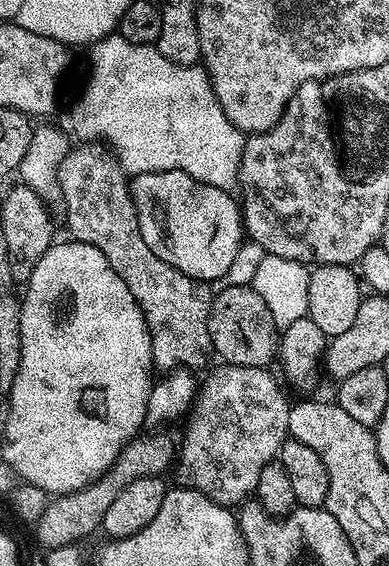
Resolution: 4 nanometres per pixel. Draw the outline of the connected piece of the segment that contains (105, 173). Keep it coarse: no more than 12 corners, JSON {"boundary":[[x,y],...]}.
{"boundary":[[102,149],[59,170],[70,237],[125,280],[159,372],[202,371],[210,285],[139,231],[129,182]]}

